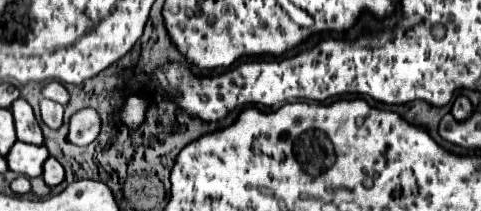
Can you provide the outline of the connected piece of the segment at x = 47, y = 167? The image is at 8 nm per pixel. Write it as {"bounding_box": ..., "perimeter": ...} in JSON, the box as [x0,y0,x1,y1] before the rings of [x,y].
{"bounding_box":[43,156,65,186],"perimeter":[[[49,156],[47,162],[43,164],[43,180],[45,180],[45,184],[47,186],[57,186],[57,184],[63,182],[63,178],[65,178],[63,166],[53,156]]]}

